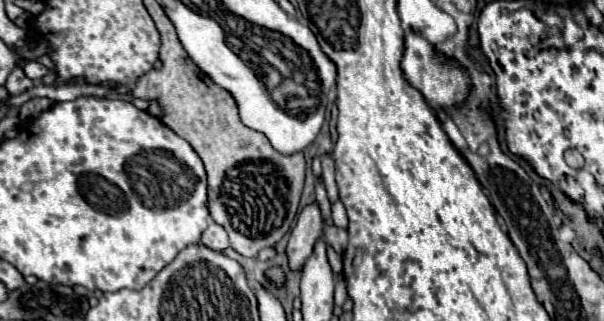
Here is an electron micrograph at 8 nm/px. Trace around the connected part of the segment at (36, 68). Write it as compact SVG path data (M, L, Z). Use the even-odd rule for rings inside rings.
M29 62L29 64L25 64L23 72L25 72L25 76L31 78L33 82L39 82L49 70L47 70L43 64L39 64L39 62Z

